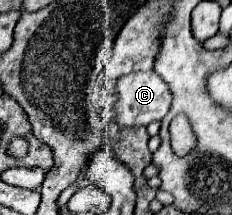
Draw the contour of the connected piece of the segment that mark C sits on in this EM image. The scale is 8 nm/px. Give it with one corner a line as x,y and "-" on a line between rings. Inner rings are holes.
132,72
118,80
118,102
114,106
114,120
122,126
148,126
150,122
162,120
172,106
172,92
168,84
154,72

